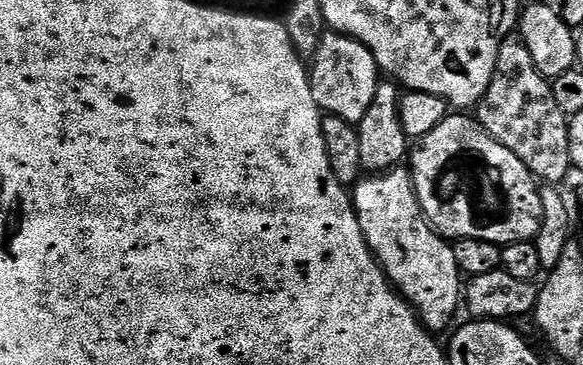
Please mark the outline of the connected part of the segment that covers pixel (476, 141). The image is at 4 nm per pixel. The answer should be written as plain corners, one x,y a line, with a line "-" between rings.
449,114
430,130
430,134
419,137
410,152
410,171
424,216
445,240
478,238
501,246
510,242
535,241
542,226
541,185
532,172
522,166
520,159
510,154
510,150
506,150
506,146
495,140
471,115

